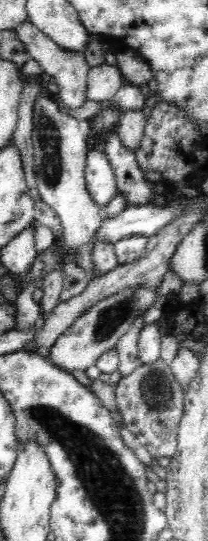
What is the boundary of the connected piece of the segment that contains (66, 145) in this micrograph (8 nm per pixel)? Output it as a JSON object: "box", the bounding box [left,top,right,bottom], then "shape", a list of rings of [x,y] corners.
{"box":[32,94,103,282],"shape":[[[41,94],[32,108],[32,131],[34,143],[35,182],[39,196],[59,217],[61,240],[67,249],[66,262],[77,263],[87,282],[99,276],[94,274],[92,250],[95,235],[103,222],[102,209],[92,200],[86,187],[84,168],[90,136],[87,121],[75,122],[69,114],[57,110],[57,100],[47,94]]]}

